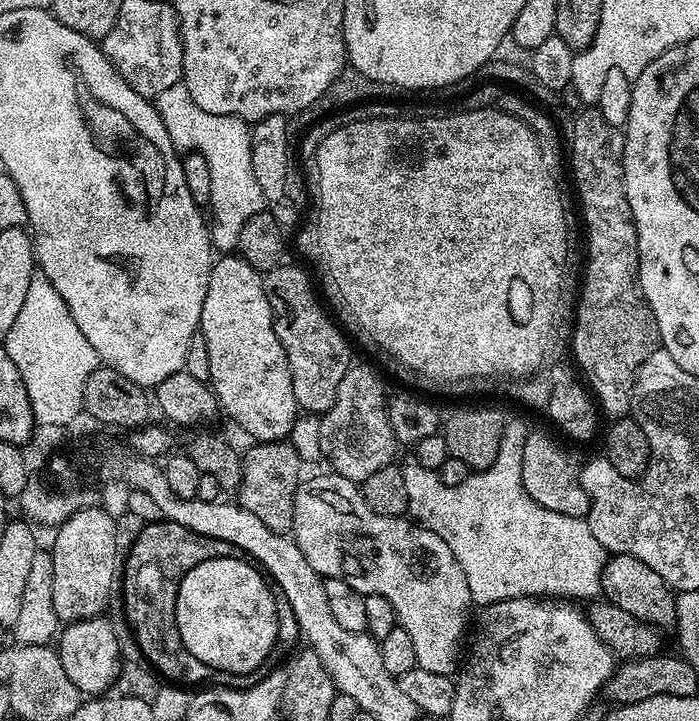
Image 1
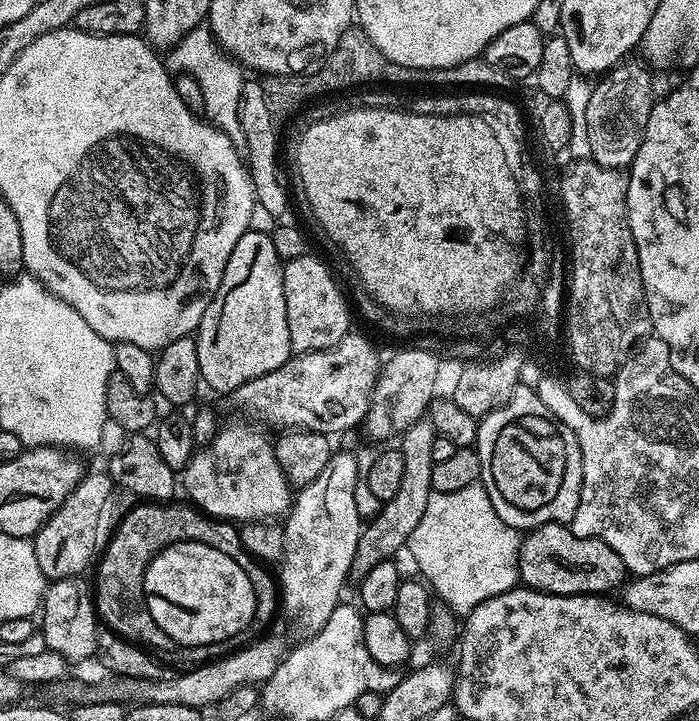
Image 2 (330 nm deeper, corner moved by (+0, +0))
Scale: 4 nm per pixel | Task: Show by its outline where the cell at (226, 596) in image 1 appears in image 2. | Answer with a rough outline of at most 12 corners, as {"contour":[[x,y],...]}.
{"contour":[[191,540],[162,549],[144,607],[178,646],[248,630],[238,562]]}

